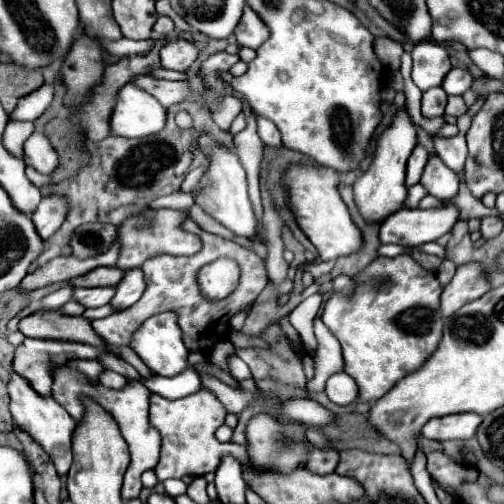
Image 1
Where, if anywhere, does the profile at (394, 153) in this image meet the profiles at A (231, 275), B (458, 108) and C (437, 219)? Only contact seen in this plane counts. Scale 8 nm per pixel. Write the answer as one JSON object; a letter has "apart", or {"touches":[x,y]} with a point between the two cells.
{"A":"apart","B":"apart","C":{"touches":[391,213]}}

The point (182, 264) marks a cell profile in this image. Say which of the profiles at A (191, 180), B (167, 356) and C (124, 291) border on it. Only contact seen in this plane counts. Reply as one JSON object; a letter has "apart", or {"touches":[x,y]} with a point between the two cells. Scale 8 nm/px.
{"A":"apart","B":{"touches":[176,322]},"C":{"touches":[141,294]}}

